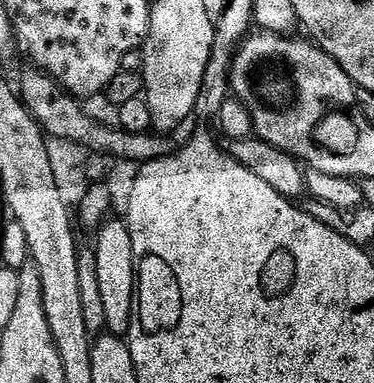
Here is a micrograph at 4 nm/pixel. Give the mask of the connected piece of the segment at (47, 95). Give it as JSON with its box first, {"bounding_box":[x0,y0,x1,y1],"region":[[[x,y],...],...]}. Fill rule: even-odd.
{"bounding_box":[20,71,176,163],"region":[[[29,71],[22,77],[22,89],[20,96],[30,116],[37,121],[47,138],[70,141],[73,144],[81,145],[83,150],[96,153],[106,153],[118,159],[119,162],[138,161],[145,163],[166,157],[174,152],[176,145],[166,135],[155,135],[149,133],[125,133],[121,127],[110,128],[107,124],[99,123],[86,113],[85,108],[75,98],[71,97],[65,89],[56,81],[51,81],[41,71]]]}

